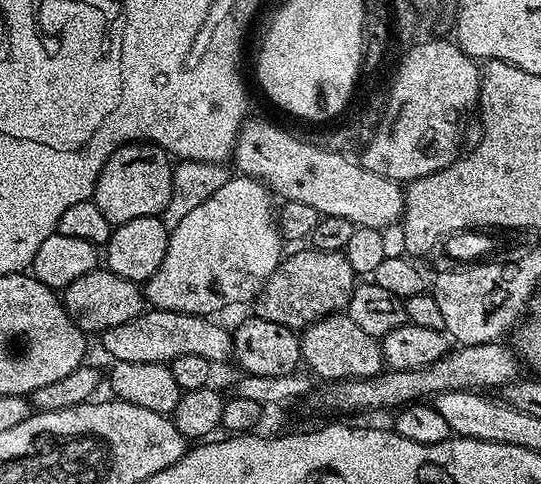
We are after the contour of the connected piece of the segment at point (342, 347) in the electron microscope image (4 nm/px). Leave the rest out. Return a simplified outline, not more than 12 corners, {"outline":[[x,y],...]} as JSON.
{"outline":[[327,315],[299,336],[317,380],[369,379],[385,370],[379,342]]}

